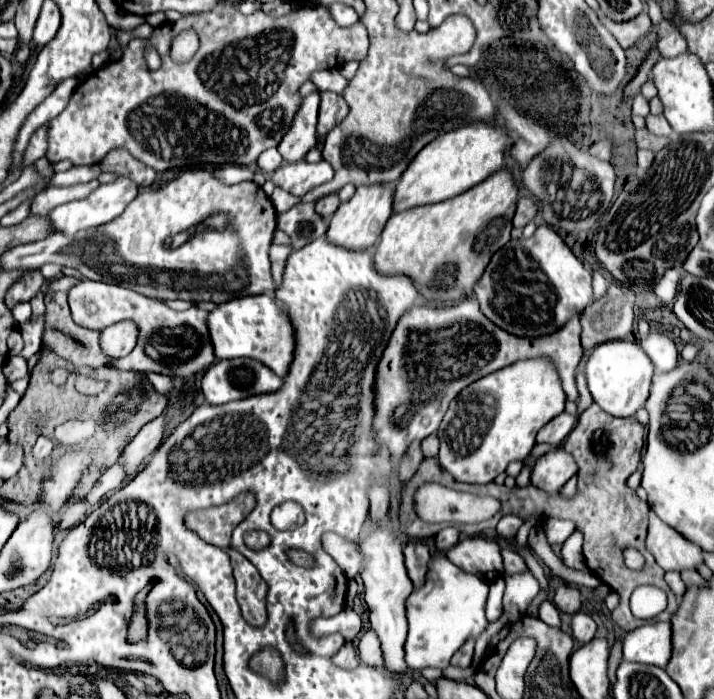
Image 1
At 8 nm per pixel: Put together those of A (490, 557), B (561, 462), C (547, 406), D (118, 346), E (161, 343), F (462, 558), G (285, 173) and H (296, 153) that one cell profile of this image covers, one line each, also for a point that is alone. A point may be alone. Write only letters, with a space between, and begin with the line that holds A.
A F
B
C
D
E
G
H

